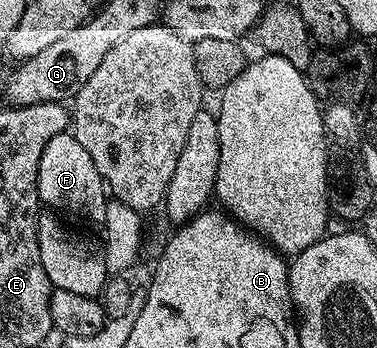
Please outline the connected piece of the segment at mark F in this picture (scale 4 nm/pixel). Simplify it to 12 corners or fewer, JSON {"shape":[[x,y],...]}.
{"shape":[[70,130],[45,145],[39,203],[101,221],[109,192]]}

